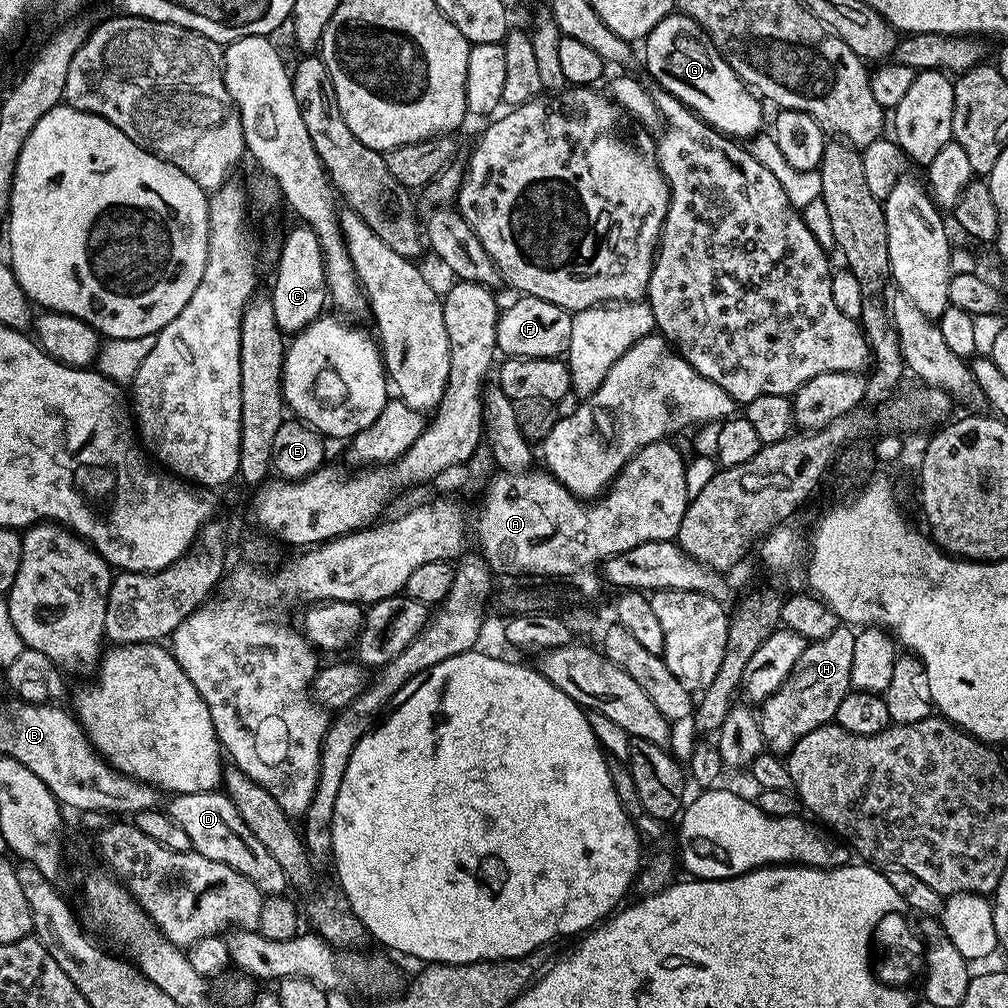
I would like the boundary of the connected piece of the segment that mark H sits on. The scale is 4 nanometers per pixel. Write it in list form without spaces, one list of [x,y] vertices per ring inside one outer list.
[[[851,627],[835,628],[821,640],[813,640],[805,647],[794,666],[788,683],[783,684],[758,712],[764,743],[773,753],[787,754],[810,730],[829,723],[838,710],[838,702],[846,698],[852,688],[854,640],[857,633]]]

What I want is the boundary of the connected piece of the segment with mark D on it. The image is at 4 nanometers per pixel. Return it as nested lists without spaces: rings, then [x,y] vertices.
[[[223,791],[199,792],[198,794],[175,793],[172,800],[166,805],[166,811],[182,830],[186,830],[186,835],[192,843],[192,851],[210,858],[214,862],[222,862],[230,866],[230,870],[238,870],[258,890],[265,894],[280,894],[289,887],[288,875],[282,870],[278,862],[274,862],[270,850],[258,842],[257,836],[250,831],[250,826],[242,822],[242,814],[234,806],[234,802]]]

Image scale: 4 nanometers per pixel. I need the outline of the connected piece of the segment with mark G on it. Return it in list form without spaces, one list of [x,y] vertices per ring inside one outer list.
[[[679,10],[673,11],[671,16],[662,18],[662,22],[658,22],[658,26],[654,26],[654,30],[650,30],[650,34],[645,36],[642,41],[642,47],[644,47],[644,64],[648,67],[649,74],[660,83],[659,87],[687,105],[710,127],[717,128],[725,136],[733,138],[755,137],[765,127],[765,105],[758,99],[757,93],[747,84],[743,84],[738,78],[738,74],[734,74],[732,67],[724,61],[720,51],[712,45],[712,40],[693,16],[685,16]]]

